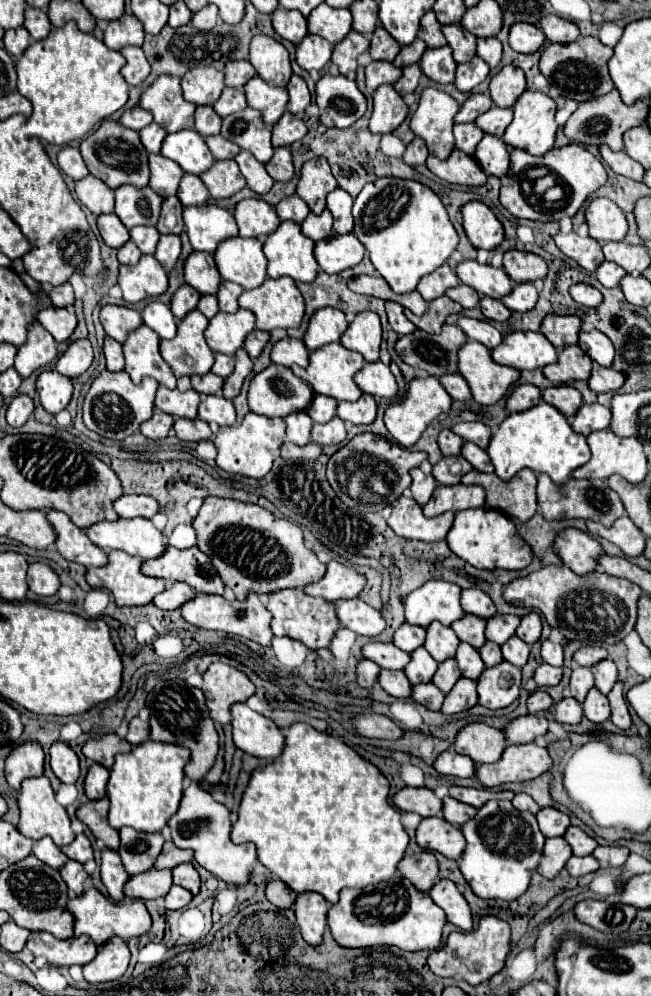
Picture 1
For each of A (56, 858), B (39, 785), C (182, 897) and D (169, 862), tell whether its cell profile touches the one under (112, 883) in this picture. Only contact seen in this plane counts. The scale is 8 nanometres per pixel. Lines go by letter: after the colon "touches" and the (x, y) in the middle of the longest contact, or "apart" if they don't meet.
A: apart
B: apart
C: apart
D: apart

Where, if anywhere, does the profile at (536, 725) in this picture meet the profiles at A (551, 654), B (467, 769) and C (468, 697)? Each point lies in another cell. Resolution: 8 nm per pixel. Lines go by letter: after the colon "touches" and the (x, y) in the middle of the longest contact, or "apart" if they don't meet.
A: apart
B: apart
C: apart

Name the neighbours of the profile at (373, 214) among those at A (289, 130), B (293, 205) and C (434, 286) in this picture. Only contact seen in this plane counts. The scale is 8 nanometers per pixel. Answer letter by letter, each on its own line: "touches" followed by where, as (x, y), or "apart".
A: apart
B: apart
C: touches (428, 273)

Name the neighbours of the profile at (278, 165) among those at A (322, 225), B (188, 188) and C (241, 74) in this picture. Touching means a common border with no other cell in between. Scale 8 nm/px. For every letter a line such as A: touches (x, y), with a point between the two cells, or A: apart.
A: apart
B: apart
C: apart

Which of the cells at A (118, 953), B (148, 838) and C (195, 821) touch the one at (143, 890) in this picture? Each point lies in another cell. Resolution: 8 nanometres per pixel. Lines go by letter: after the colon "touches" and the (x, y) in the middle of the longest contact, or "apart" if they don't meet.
A: apart
B: touches (141, 871)
C: apart

